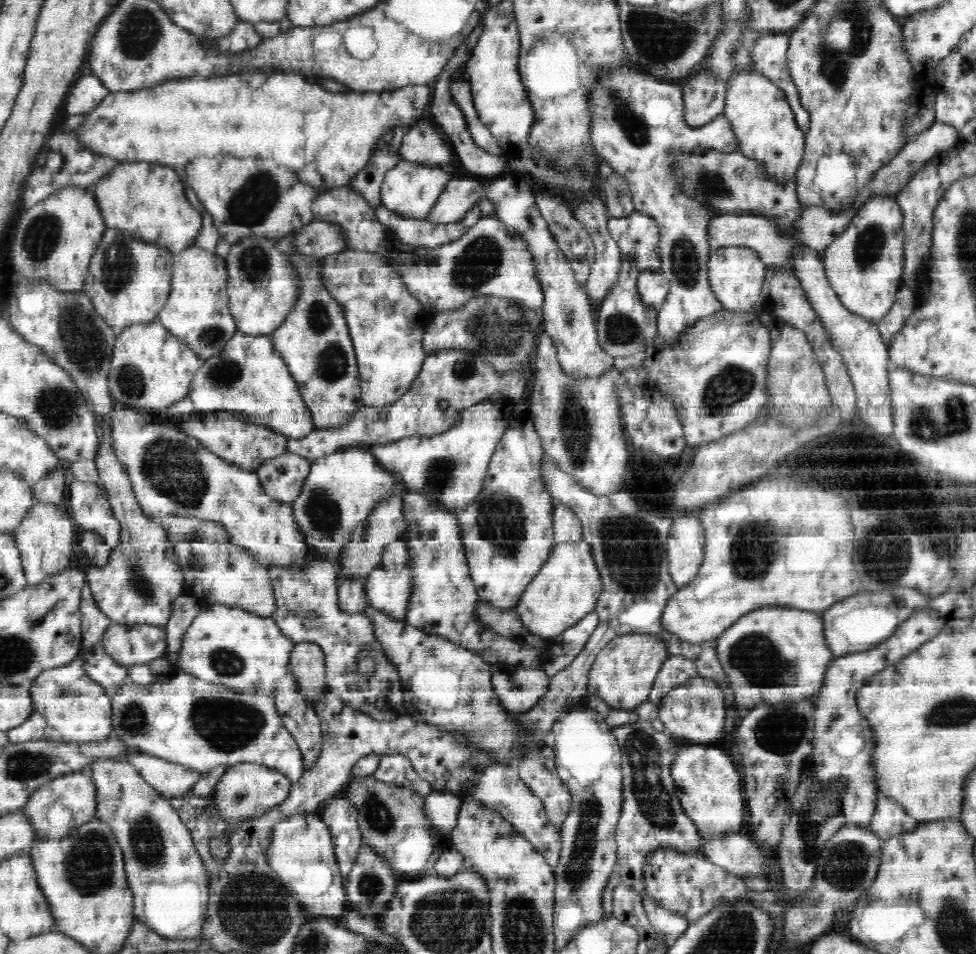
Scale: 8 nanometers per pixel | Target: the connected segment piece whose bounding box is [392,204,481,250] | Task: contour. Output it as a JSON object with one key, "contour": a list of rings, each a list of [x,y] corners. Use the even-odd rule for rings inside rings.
{"contour":[[[476,204],[468,209],[459,221],[434,226],[432,223],[424,224],[424,219],[410,220],[410,228],[396,228],[392,234],[398,236],[402,243],[409,244],[417,250],[423,250],[425,247],[436,248],[464,236],[480,218],[480,208]]]}

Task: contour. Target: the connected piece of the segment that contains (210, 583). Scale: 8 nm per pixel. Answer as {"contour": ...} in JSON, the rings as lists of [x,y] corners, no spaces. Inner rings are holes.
{"contour":[[[186,538],[175,543],[179,567],[187,580],[188,593],[220,603],[247,609],[258,616],[270,617],[276,610],[271,574],[268,567],[256,562],[254,555],[231,541],[216,543],[206,539]]]}

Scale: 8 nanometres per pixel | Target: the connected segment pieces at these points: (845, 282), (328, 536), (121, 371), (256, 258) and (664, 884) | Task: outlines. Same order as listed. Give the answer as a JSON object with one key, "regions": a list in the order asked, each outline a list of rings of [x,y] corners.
{"regions":[[[[895,196],[874,198],[856,212],[852,222],[836,236],[824,251],[824,270],[830,286],[837,292],[842,304],[857,315],[867,317],[875,324],[891,309],[896,293],[903,286],[905,232],[903,231],[903,212]]],[[[366,445],[362,447],[350,446],[328,453],[311,463],[311,469],[304,481],[301,494],[292,502],[291,506],[297,526],[305,536],[305,542],[314,547],[326,561],[336,564],[341,555],[341,549],[352,538],[355,528],[368,518],[372,508],[376,508],[376,504],[382,498],[388,498],[392,494],[402,496],[406,492],[404,488],[405,484],[402,483],[396,472],[385,469],[376,459],[375,453],[371,451],[370,447]]],[[[160,321],[131,324],[117,332],[109,366],[108,385],[114,403],[145,411],[160,411],[188,396],[194,374],[202,361],[185,340],[174,335]]],[[[263,236],[243,237],[231,246],[225,257],[228,271],[228,296],[232,317],[236,321],[237,330],[247,335],[267,335],[281,325],[288,316],[294,301],[297,299],[298,280],[293,266],[275,245],[276,241]]],[[[661,847],[647,860],[644,868],[644,891],[654,897],[661,908],[683,914],[683,917],[688,917],[688,922],[696,920],[700,912],[708,913],[718,902],[737,901],[738,897],[751,901],[747,896],[750,890],[743,878],[727,872],[699,855],[684,854]]]]}

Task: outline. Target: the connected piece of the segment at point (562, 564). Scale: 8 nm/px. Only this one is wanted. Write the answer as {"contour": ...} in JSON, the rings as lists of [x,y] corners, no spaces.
{"contour":[[[582,541],[556,543],[546,563],[520,596],[515,611],[534,636],[550,639],[595,610],[602,579],[592,556],[591,544]]]}

